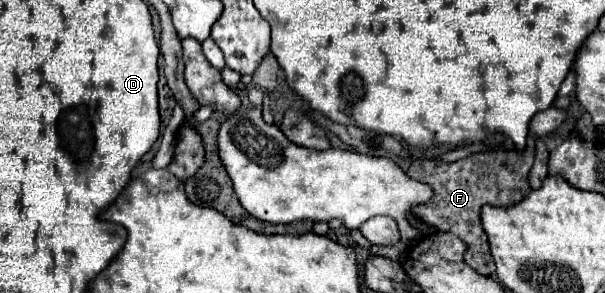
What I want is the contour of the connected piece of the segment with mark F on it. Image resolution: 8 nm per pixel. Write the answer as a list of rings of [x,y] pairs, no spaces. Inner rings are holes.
[[[530,136],[528,146],[524,152],[518,150],[490,150],[490,152],[478,152],[472,156],[466,156],[462,160],[450,162],[450,164],[436,164],[436,162],[420,162],[414,160],[406,174],[412,180],[424,182],[434,190],[434,196],[426,204],[418,204],[412,214],[426,224],[438,228],[440,232],[456,234],[464,244],[464,262],[474,268],[482,276],[494,274],[494,260],[490,256],[488,240],[484,236],[484,230],[480,226],[480,208],[484,204],[492,206],[510,206],[520,202],[522,196],[528,194],[528,172],[534,162],[534,138]]]

